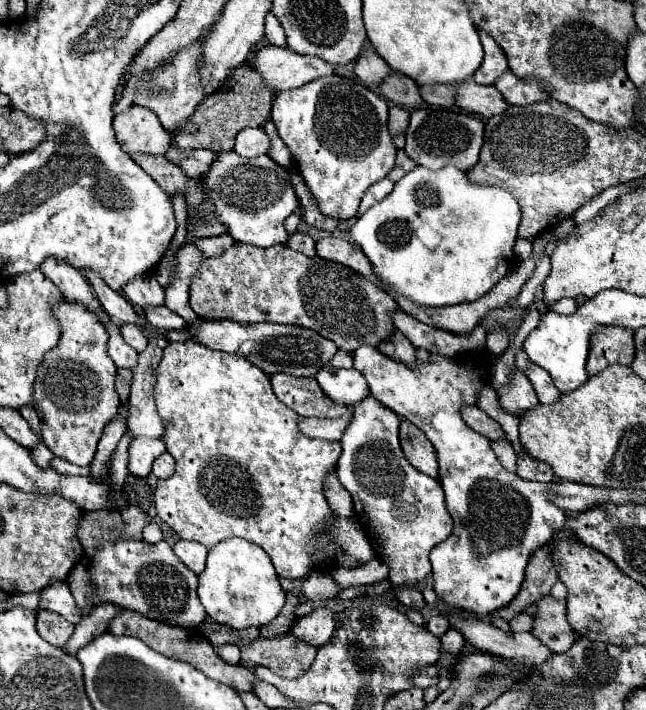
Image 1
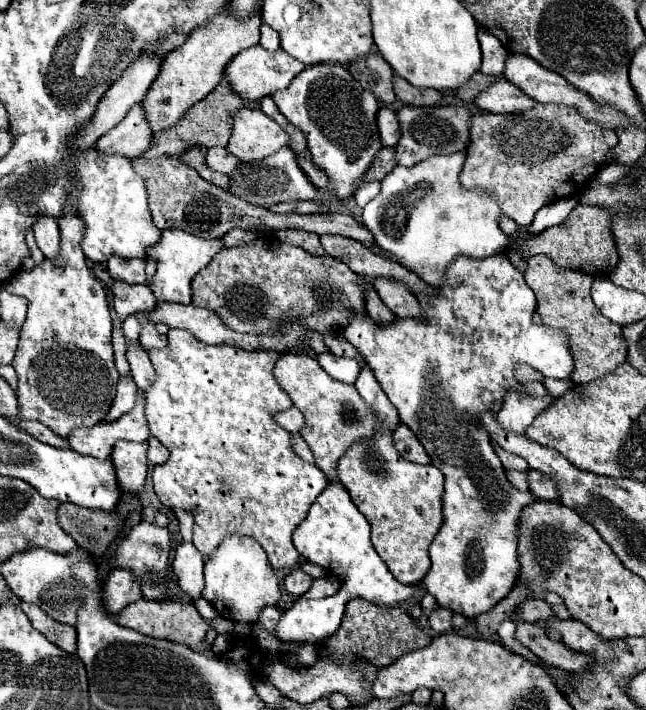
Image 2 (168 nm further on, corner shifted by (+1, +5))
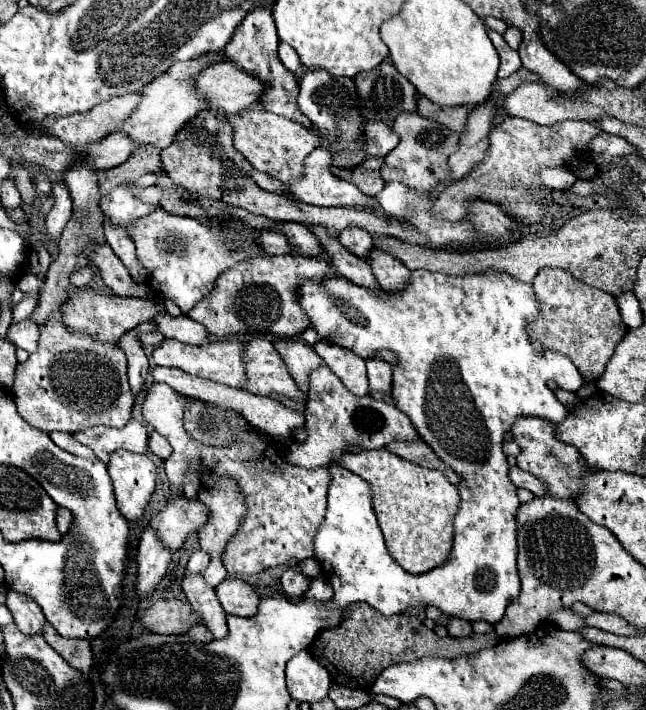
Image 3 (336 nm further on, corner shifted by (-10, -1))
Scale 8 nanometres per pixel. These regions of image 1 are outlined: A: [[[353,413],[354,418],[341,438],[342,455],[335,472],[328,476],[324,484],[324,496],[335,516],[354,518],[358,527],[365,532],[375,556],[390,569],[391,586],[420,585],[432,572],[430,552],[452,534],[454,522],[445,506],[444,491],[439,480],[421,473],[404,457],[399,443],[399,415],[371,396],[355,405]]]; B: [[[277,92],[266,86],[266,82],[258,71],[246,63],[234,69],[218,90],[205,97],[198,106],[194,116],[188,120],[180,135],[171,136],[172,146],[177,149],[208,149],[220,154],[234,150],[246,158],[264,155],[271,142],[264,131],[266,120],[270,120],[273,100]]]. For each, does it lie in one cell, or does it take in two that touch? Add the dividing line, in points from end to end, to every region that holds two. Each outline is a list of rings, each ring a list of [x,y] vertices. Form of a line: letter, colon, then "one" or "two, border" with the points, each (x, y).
A: two, border (335, 472), (335, 477), (350, 496), (352, 516)
B: two, border (262, 128), (260, 126), (245, 127), (234, 138), (233, 149)

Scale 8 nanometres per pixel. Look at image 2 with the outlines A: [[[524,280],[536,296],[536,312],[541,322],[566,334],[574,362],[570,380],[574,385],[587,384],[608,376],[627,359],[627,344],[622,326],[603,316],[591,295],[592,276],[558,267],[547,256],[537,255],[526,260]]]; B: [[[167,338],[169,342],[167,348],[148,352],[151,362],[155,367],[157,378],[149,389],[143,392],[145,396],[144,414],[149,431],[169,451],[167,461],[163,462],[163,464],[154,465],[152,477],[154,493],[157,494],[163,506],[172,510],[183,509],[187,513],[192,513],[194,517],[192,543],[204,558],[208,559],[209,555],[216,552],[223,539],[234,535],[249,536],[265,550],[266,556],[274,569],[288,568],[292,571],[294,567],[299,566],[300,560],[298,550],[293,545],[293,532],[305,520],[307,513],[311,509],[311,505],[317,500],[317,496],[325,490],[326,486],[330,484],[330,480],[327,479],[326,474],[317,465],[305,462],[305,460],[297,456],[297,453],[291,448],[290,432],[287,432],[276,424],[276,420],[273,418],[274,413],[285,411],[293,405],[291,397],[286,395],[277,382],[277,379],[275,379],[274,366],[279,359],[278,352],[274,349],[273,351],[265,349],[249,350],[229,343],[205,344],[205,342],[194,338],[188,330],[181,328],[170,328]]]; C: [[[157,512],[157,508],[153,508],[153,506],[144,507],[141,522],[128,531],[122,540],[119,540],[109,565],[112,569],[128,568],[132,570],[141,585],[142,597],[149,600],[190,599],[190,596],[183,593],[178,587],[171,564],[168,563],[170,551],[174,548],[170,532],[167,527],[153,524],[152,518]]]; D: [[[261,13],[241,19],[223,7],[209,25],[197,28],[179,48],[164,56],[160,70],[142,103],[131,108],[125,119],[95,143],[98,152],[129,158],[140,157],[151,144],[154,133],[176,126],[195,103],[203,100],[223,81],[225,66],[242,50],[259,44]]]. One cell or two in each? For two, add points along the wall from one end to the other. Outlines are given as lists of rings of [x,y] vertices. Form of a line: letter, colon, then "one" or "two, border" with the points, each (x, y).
A: one
B: one
C: one
D: two, border (142, 103), (141, 107), (144, 112), (144, 118), (153, 133)

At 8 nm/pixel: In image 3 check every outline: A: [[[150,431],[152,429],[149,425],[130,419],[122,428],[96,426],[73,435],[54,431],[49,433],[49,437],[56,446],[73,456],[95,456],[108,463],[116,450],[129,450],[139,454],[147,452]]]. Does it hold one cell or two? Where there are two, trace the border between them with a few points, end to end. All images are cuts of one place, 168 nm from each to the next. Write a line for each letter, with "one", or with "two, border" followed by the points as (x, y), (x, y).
A: two, border (73, 434), (84, 444), (94, 455)

